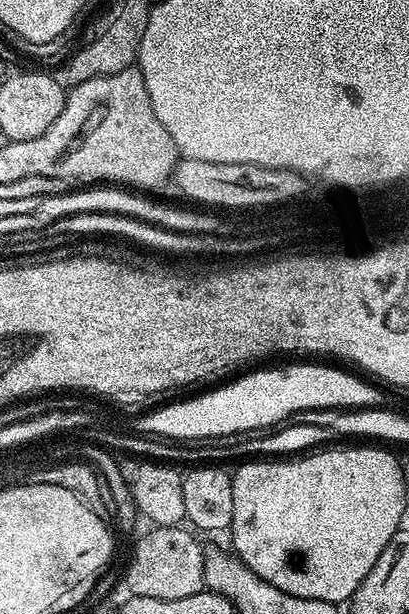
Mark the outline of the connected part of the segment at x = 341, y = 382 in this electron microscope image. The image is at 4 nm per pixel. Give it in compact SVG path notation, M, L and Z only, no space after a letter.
M319 361L299 362L303 363L255 371L216 391L207 391L196 399L183 399L180 403L171 403L168 407L140 414L139 428L143 431L167 432L167 435L212 434L217 437L222 431L238 433L245 429L257 430L259 427L271 426L299 410L382 408L388 402L387 390L381 389L379 392L373 385L373 379L367 375L365 365L341 365L340 369L338 366L322 367Z

